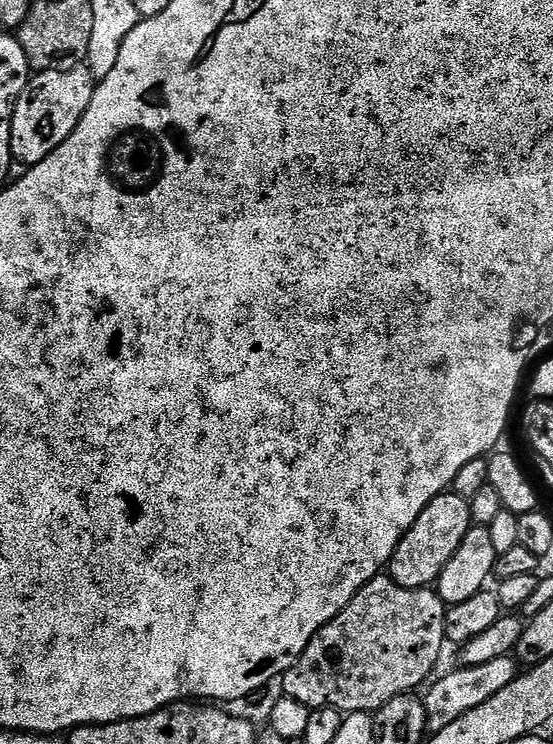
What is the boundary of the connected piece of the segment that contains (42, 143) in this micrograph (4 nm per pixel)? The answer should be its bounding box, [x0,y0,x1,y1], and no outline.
[12,66,94,166]

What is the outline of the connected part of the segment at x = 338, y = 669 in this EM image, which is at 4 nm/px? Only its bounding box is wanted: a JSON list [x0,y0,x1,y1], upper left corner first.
[283,574,446,714]

